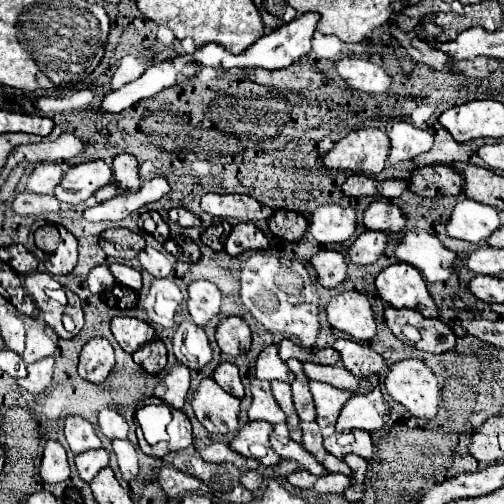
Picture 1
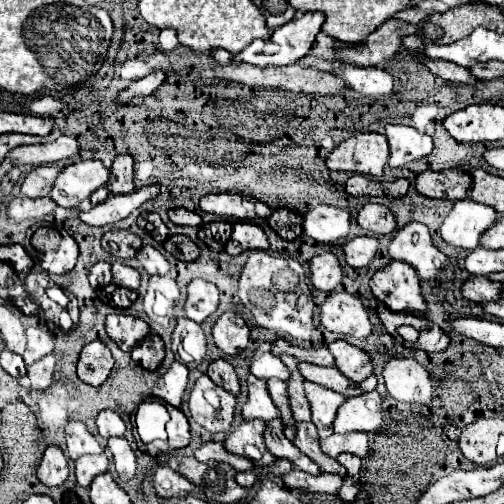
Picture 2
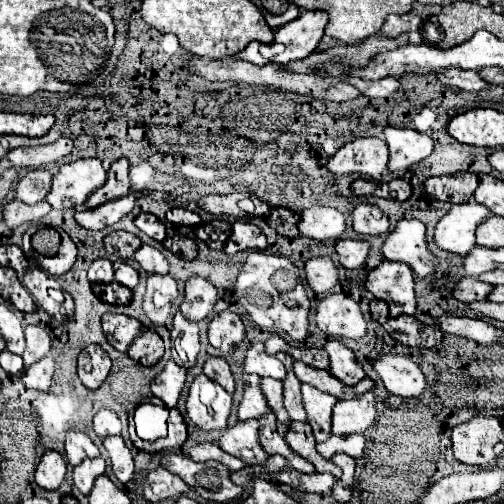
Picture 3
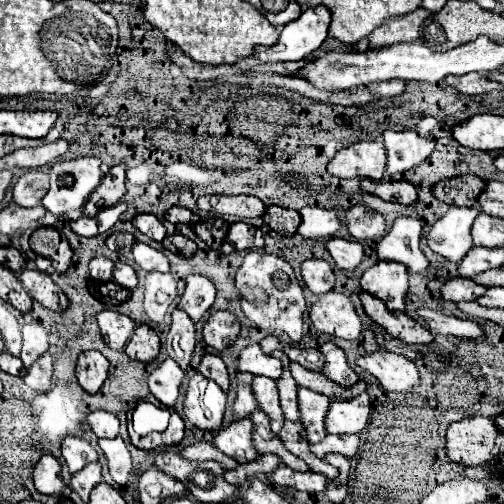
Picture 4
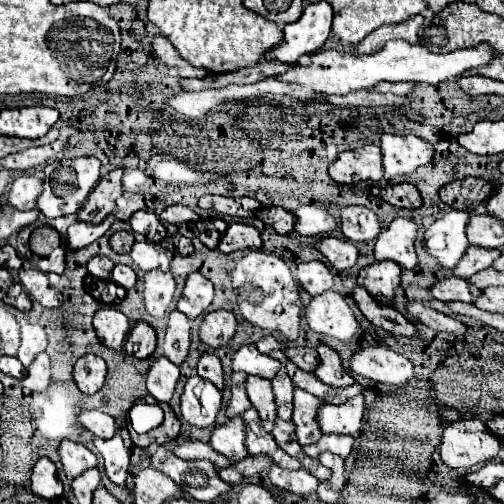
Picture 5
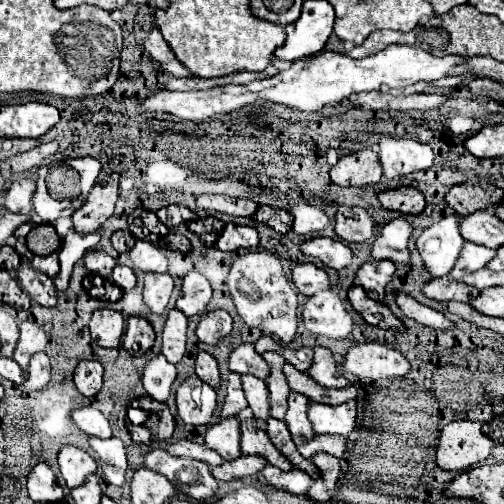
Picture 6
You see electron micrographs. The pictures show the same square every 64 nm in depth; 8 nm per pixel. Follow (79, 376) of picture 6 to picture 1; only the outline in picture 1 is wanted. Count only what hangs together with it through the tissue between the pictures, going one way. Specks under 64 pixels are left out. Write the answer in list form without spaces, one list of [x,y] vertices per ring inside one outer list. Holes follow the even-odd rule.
[[[106,338],[90,340],[82,348],[78,370],[84,380],[92,384],[100,384],[106,380],[112,368],[114,368],[114,350]]]

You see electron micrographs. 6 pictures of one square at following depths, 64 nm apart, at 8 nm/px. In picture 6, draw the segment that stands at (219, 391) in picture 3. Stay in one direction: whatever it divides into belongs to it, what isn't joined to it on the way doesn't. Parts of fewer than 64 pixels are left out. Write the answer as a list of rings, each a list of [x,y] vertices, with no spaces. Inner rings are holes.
[[[190,376],[176,390],[176,406],[178,416],[186,424],[204,426],[210,422],[216,408],[216,392],[208,384],[200,382],[200,378]]]

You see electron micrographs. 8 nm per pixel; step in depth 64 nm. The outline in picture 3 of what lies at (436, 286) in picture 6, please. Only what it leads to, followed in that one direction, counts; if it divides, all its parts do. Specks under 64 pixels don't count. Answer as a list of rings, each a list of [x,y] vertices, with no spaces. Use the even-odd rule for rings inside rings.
[[[462,276],[456,282],[452,296],[460,302],[474,302],[474,300],[484,300],[484,296],[488,296],[490,290],[492,290],[492,284],[484,284],[474,276]]]

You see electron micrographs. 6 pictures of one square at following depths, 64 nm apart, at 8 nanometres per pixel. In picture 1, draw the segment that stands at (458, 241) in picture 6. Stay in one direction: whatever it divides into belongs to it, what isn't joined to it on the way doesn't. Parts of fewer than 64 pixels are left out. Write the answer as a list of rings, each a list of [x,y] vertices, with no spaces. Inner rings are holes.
[[[464,198],[456,204],[446,224],[446,234],[450,238],[478,244],[480,240],[486,240],[498,226],[500,218],[492,206]]]

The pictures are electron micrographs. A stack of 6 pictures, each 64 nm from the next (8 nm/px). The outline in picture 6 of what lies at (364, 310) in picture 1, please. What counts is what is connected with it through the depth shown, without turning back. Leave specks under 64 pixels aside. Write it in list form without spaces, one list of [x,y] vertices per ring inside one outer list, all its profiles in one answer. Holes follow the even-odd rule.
[[[332,290],[316,292],[302,308],[302,322],[312,334],[328,338],[346,338],[352,330],[352,318]]]

